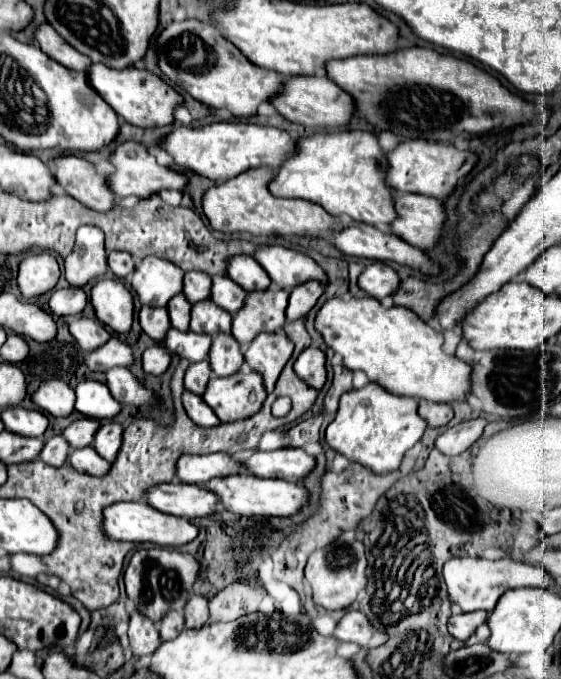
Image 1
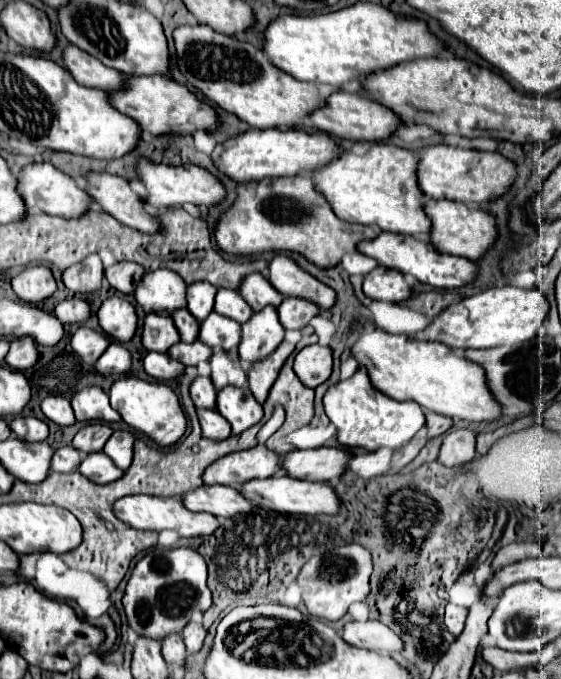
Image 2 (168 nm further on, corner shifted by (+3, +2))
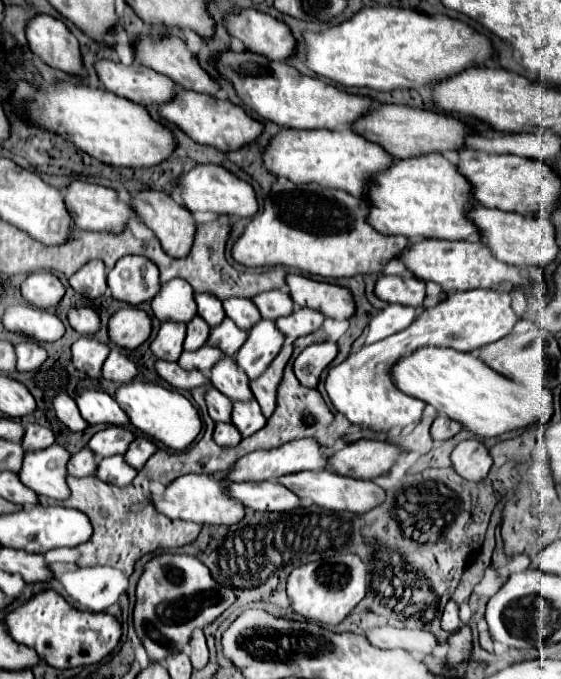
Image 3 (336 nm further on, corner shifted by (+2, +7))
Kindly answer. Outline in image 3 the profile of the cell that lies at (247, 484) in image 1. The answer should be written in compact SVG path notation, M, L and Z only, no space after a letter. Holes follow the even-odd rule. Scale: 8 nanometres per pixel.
M329 469L301 471L301 473L295 473L295 475L285 475L283 479L279 479L279 483L283 483L285 487L291 487L291 491L295 491L301 499L311 501L311 503L321 505L321 507L327 507L331 511L367 513L369 509L375 509L377 505L381 505L385 501L385 489L375 485L373 481L345 477L345 475L339 475L339 473L329 471Z

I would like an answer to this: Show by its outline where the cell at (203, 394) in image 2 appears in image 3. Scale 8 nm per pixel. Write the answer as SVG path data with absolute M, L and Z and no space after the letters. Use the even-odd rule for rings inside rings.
M211 387L205 401L207 401L209 415L215 423L231 423L231 409L233 409L231 399L227 399L223 393L219 393L215 387Z

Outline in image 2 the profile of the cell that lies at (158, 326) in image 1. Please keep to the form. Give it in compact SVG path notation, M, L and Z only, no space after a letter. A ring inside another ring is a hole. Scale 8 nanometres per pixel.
M154 312L144 316L142 344L144 344L146 350L168 352L170 344L176 344L178 340L180 340L180 334L178 334L170 316L154 314Z

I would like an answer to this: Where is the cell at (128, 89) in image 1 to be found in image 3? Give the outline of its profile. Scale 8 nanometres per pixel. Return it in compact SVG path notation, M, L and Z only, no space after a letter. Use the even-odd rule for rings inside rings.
M181 87L177 89L177 97L171 103L165 103L163 107L159 107L159 115L173 121L193 141L203 143L203 145L211 145L223 153L235 151L235 149L241 149L245 145L253 143L263 133L263 127L265 127L261 121L249 117L239 105L233 105L231 101L225 101L225 99L217 101L211 95L187 91Z

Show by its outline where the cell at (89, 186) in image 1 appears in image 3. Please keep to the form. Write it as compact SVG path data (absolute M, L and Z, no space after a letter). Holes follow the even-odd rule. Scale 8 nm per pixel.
M139 191L131 195L131 207L135 207L139 219L155 233L155 237L161 241L161 247L167 251L167 255L183 259L189 255L193 247L193 239L197 233L197 221L193 219L191 211L185 209L181 203L177 203L171 195L163 191Z

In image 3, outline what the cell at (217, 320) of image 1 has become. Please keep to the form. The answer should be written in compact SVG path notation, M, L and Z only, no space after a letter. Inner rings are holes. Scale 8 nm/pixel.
M225 317L219 327L211 329L211 339L207 341L207 345L217 347L225 355L233 357L245 343L245 339L247 339L247 333L243 329L239 329L229 317Z

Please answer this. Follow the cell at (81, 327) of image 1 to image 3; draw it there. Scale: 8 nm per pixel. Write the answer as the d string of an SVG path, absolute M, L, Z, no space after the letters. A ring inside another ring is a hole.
M81 337L77 343L73 343L71 353L73 353L75 369L83 371L93 379L101 379L101 367L109 355L107 345L99 343L93 337Z

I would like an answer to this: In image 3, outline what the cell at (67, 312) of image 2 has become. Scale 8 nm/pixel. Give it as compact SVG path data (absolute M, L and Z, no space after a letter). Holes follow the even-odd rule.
M79 307L69 311L71 327L81 335L95 335L101 329L99 315L91 307Z

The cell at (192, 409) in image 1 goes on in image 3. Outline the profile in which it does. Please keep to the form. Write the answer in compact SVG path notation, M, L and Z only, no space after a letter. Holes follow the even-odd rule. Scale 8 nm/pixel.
M219 423L215 425L215 431L213 431L213 439L217 445L221 447L235 447L239 445L239 441L243 439L237 431L235 425L229 425L229 423Z

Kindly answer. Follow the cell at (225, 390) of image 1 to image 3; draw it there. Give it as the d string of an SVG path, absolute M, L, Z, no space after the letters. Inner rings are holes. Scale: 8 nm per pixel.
M257 401L253 403L233 403L233 425L239 429L243 437L253 435L255 431L263 429L267 419L261 413Z

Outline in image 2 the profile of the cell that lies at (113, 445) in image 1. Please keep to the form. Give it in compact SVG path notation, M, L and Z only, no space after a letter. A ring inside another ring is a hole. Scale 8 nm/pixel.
M116 430L108 438L108 442L106 442L102 452L106 456L110 456L110 460L118 468L126 470L130 466L130 462L132 462L132 444L134 444L134 434L132 432L128 432L128 430Z

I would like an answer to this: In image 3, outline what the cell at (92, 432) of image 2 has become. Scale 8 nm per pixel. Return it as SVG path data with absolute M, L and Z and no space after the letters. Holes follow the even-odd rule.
M105 427L101 431L97 431L91 441L89 441L89 449L99 457L113 457L113 455L125 455L127 447L131 445L131 441L135 439L135 435L125 429L125 427Z

